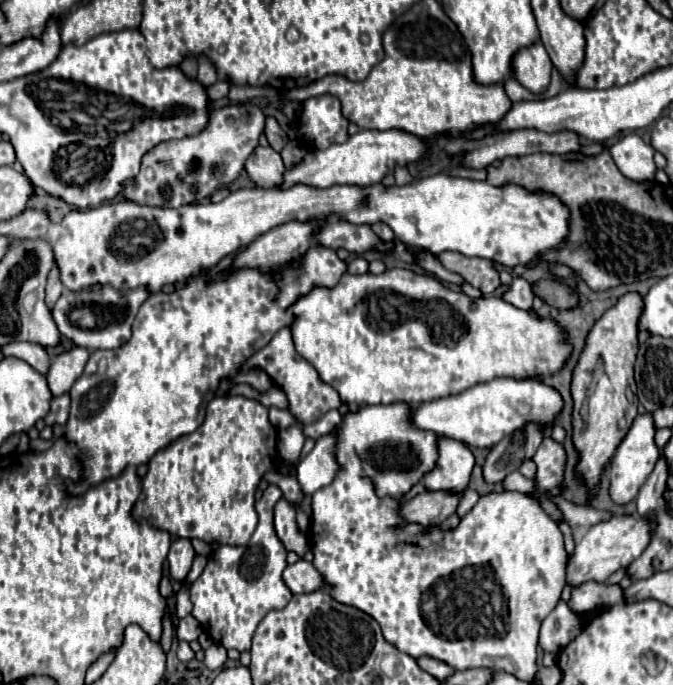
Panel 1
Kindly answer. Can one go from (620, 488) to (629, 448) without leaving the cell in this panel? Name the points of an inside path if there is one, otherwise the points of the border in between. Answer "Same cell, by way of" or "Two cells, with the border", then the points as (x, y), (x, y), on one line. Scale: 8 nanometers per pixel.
Same cell, by way of (627, 468)

